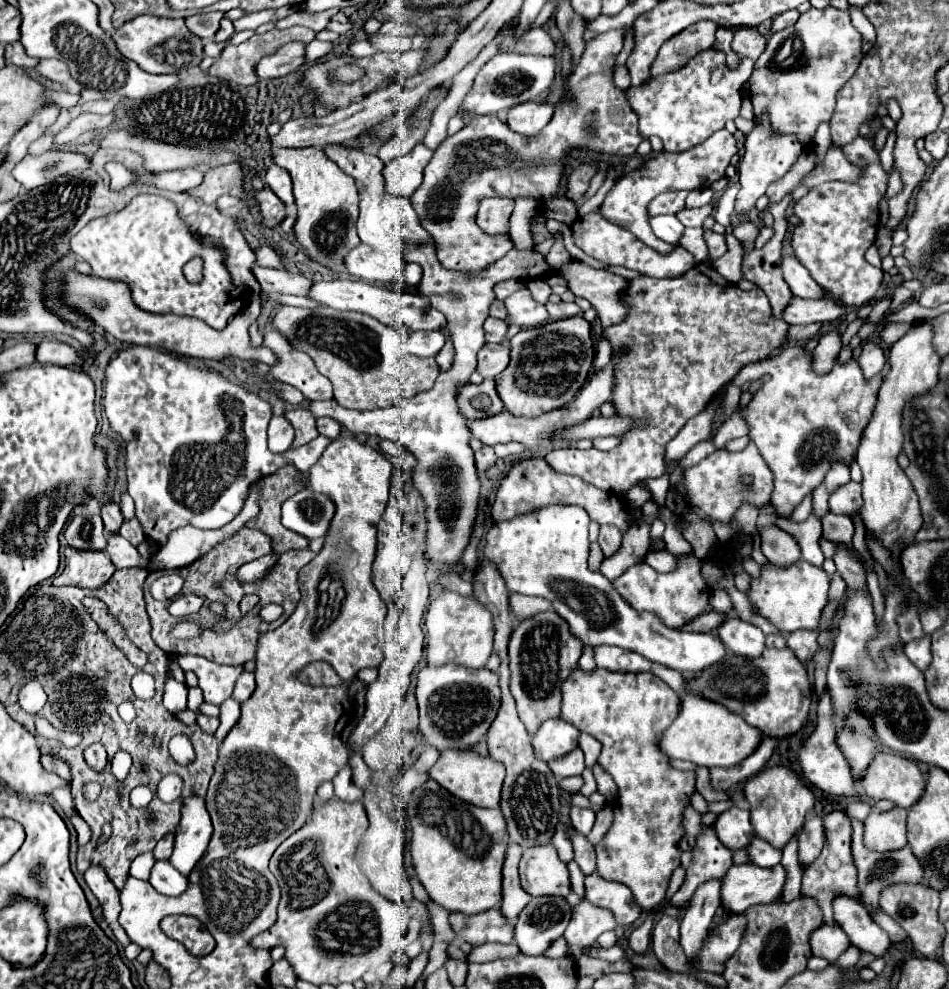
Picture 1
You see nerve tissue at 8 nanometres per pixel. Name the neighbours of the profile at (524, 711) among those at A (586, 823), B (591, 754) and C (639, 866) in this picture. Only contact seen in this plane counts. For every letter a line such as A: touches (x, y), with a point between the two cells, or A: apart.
A: apart
B: apart
C: touches (561, 691)

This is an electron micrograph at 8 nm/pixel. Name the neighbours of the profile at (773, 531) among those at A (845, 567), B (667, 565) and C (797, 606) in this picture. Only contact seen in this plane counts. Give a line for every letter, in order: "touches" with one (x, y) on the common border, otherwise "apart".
A: apart
B: apart
C: touches (784, 564)

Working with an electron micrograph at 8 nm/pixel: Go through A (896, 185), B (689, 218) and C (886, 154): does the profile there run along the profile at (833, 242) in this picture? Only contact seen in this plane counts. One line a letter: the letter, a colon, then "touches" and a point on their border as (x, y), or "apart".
A: touches (887, 185)
B: apart
C: touches (882, 165)

